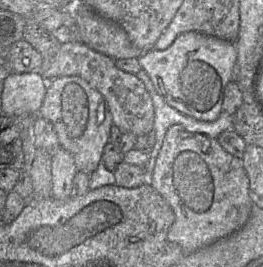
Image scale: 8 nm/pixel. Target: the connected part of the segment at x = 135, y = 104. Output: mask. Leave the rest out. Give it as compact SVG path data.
M66 40L52 60L45 61L39 72L47 80L61 76L78 76L104 97L112 116L113 125L124 133L147 135L154 127L154 106L144 84L136 76L118 69L115 60L99 53L79 40Z

